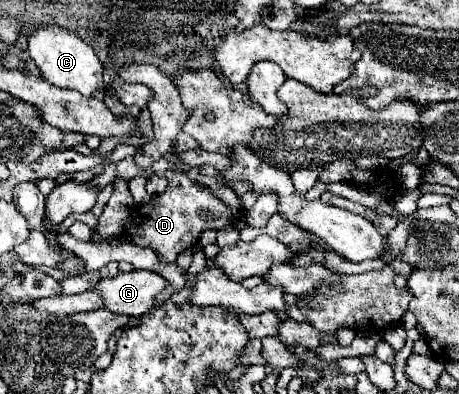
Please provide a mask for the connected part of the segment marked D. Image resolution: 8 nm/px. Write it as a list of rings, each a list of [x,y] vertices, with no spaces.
[[[168,170],[168,188],[164,194],[154,196],[148,204],[136,206],[130,218],[124,222],[122,234],[130,238],[136,246],[150,246],[166,262],[176,262],[176,258],[190,246],[194,246],[204,230],[224,230],[232,224],[230,208],[218,200],[208,188],[192,184],[186,174]]]

